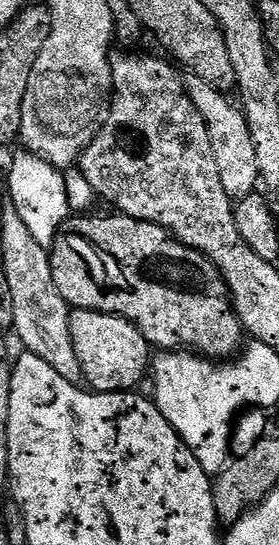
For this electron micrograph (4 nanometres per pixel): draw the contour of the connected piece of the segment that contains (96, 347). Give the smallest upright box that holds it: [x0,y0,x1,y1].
[68,309,150,393]

